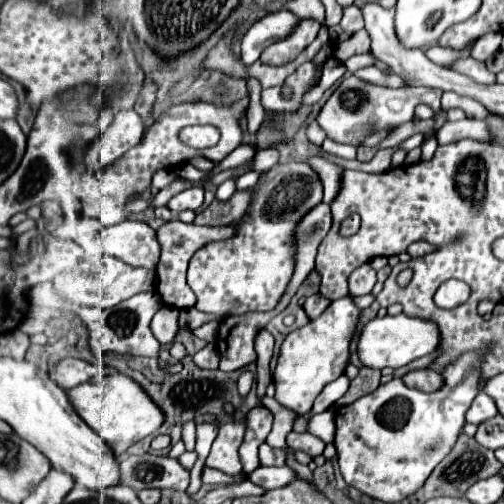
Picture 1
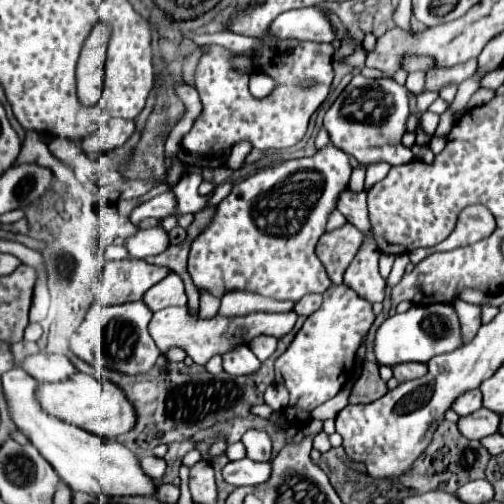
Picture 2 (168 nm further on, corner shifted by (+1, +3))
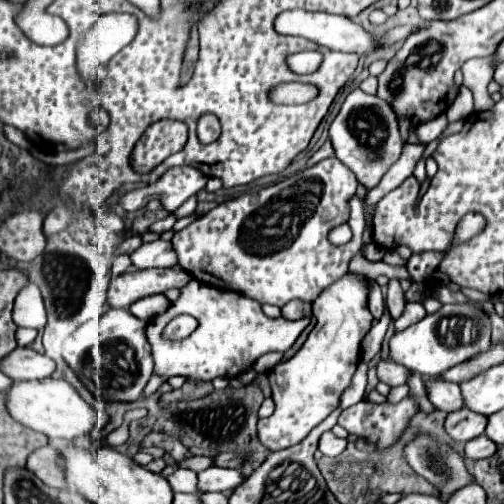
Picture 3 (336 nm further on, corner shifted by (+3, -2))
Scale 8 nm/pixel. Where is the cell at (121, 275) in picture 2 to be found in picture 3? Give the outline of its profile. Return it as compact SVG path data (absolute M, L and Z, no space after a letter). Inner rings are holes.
M142 269L124 273L112 279L108 301L114 309L128 309L134 301L164 293L168 289L182 289L192 277L180 269Z

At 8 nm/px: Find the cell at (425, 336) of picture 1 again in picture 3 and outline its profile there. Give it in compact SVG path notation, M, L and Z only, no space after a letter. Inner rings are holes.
M442 305L440 311L426 315L416 325L394 333L390 339L390 359L404 365L410 371L418 371L424 377L434 377L450 367L464 363L490 347L492 323L486 311L474 305ZM472 321L474 321L474 343L472 343Z

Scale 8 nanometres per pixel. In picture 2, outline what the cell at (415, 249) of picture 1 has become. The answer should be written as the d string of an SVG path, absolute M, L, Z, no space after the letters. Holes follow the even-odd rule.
M480 204L468 206L460 212L458 224L446 240L442 240L436 246L430 246L430 248L416 248L414 252L410 252L410 260L412 260L412 264L418 264L420 260L424 260L426 256L430 256L434 252L446 252L446 250L454 250L460 246L470 246L478 240L488 238L488 234L494 232L494 228L496 228L496 222L488 208L484 208Z

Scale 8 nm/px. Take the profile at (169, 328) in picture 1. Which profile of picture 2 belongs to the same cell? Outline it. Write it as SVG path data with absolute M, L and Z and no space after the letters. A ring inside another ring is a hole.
M186 306L182 308L162 308L154 312L148 332L160 352L164 354L172 346L180 346L186 350L186 354L196 362L196 364L206 364L214 354L224 354L232 350L236 344L248 344L252 338L260 334L268 334L274 338L284 336L286 332L292 330L296 322L294 310L284 312L284 314L270 314L270 312L252 312L248 316L238 316L238 318L224 318L224 316L214 316L210 320L201 319L197 314L188 312Z

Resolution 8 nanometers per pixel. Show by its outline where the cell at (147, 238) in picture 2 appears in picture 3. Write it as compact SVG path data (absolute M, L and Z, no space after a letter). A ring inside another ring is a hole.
M152 241L146 245L140 245L132 255L134 269L150 269L150 267L174 267L178 263L176 251L170 241Z

